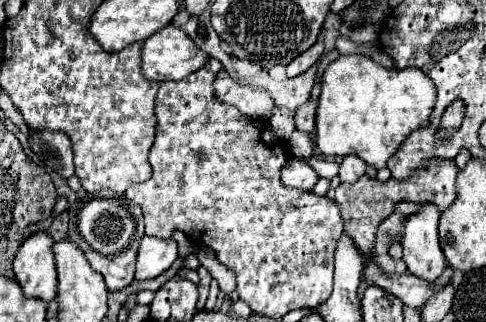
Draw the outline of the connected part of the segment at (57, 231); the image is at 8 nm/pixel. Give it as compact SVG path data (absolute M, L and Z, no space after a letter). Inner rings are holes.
M63 211L61 215L57 215L51 223L51 227L45 229L45 233L49 237L53 237L53 241L59 241L59 239L65 239L67 237L67 221L69 221L69 213Z

